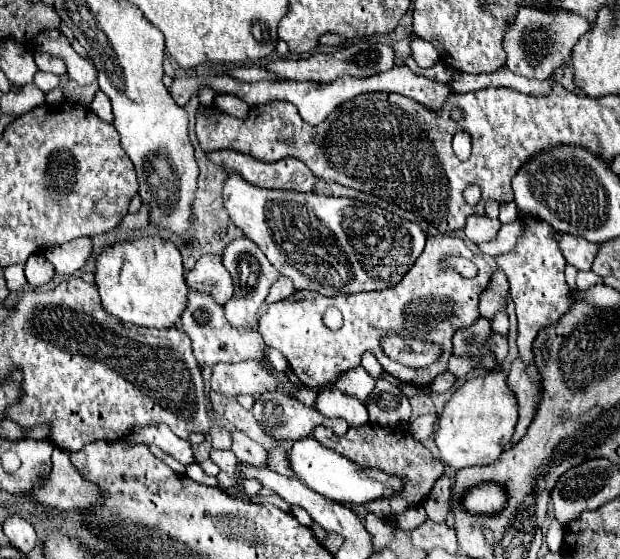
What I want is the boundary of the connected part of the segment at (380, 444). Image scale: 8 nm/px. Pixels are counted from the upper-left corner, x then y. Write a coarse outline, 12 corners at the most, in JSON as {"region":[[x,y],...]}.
{"region":[[319,427],[321,445],[407,479],[407,491],[353,507],[399,515],[429,495],[443,463],[397,427]]}

